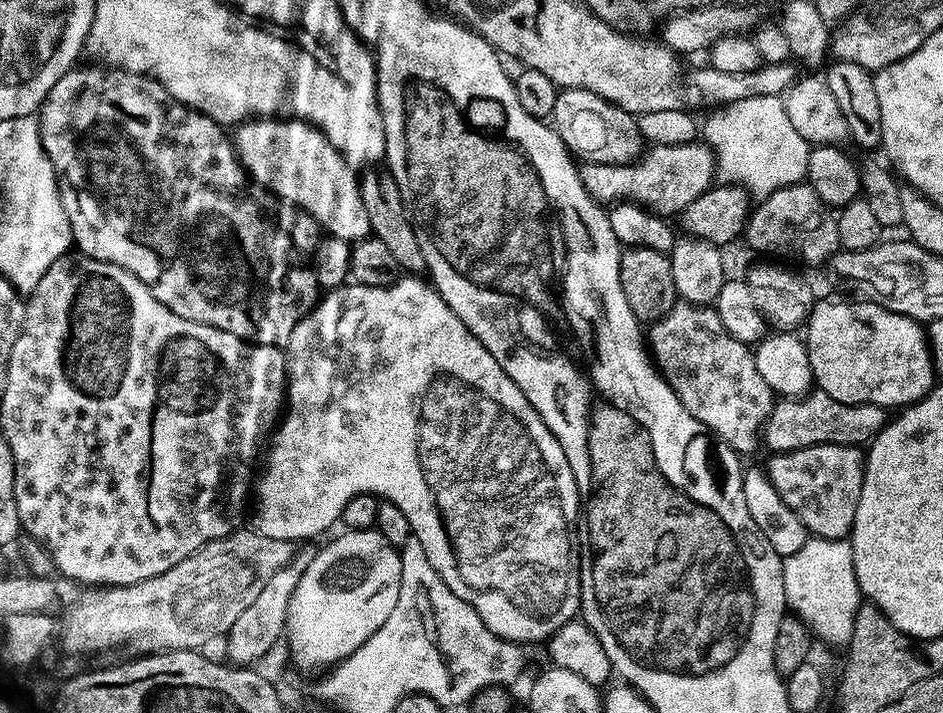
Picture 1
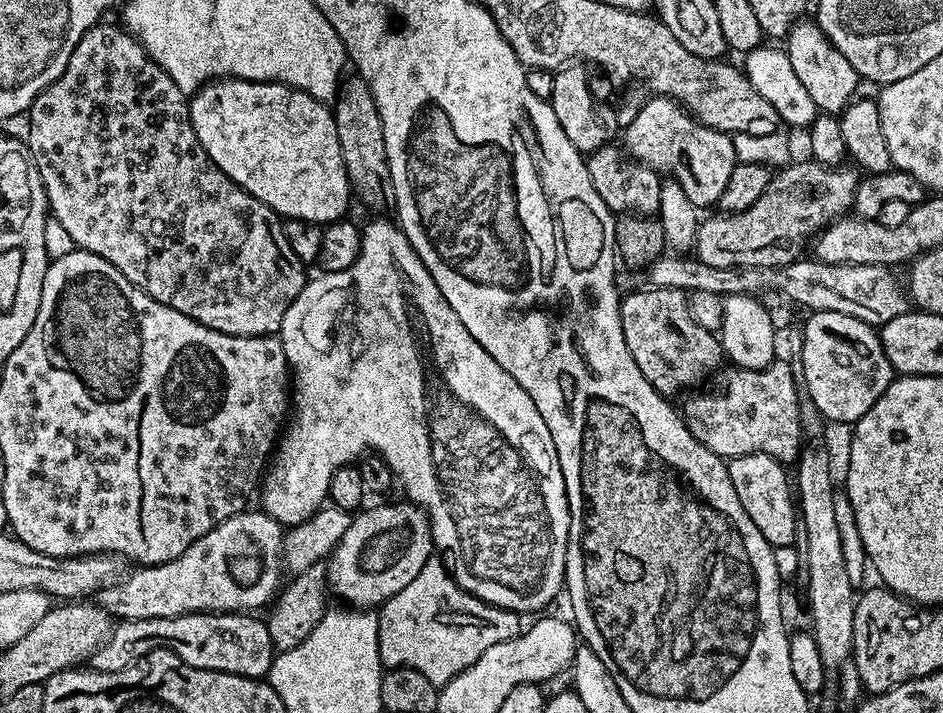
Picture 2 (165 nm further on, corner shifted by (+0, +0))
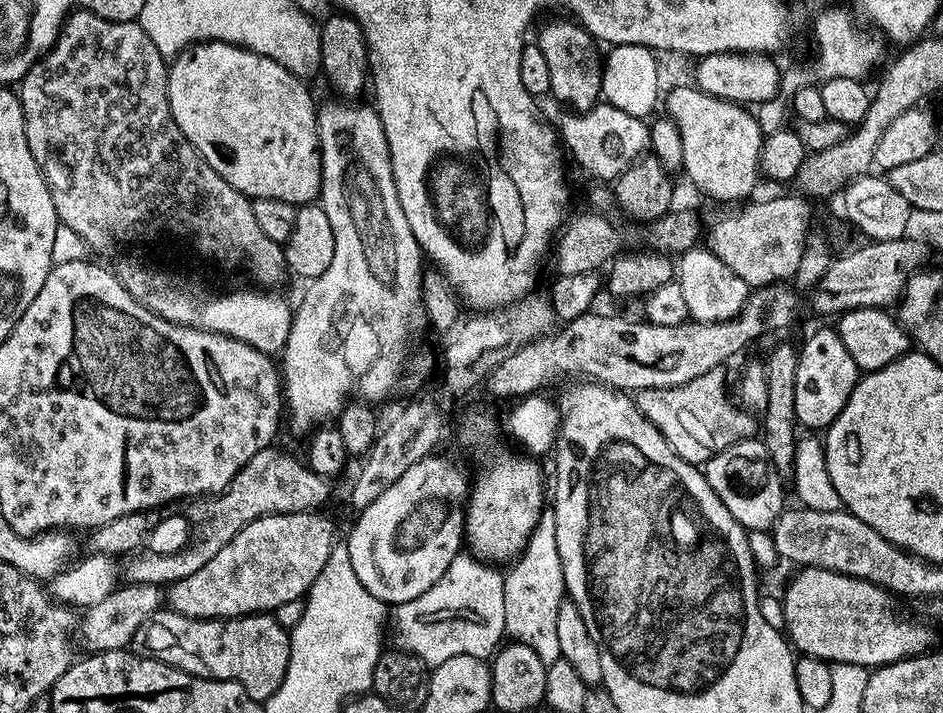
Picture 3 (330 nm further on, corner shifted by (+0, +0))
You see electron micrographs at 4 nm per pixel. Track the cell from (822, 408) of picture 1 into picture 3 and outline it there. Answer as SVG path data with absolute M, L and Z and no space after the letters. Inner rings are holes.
M718 367L702 374L702 378L694 378L682 386L673 388L642 388L634 396L636 407L658 429L662 438L666 438L674 454L697 466L703 466L714 454L726 450L732 444L737 444L739 440L755 437L758 432L757 417L733 403L730 396L728 401L728 396L724 393L724 371L723 367Z

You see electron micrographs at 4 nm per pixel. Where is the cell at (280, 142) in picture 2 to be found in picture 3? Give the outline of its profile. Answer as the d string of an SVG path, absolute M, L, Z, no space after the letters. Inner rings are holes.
M209 40L195 46L189 46L179 52L168 64L168 102L172 120L178 126L181 134L196 147L198 154L210 165L230 186L234 186L243 196L249 198L278 198L282 202L290 202L297 206L313 203L320 195L320 150L316 142L316 109L312 104L312 96L303 79L295 76L286 66L266 58L262 54L247 52L233 44L224 44L220 40Z

